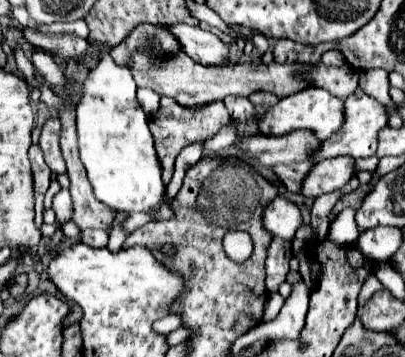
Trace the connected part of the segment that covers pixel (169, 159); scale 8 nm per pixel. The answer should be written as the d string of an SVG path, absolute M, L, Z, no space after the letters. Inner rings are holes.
M162 98L158 112L154 116L150 116L148 124L150 124L150 132L152 132L154 142L156 142L158 158L162 162L162 178L168 184L172 174L174 174L174 158L180 154L180 150L188 144L214 138L224 126L232 124L232 118L230 118L224 102L220 102L220 100L212 102L208 106L200 106L200 108L192 110L192 108L178 106L178 102L174 102L172 98Z

